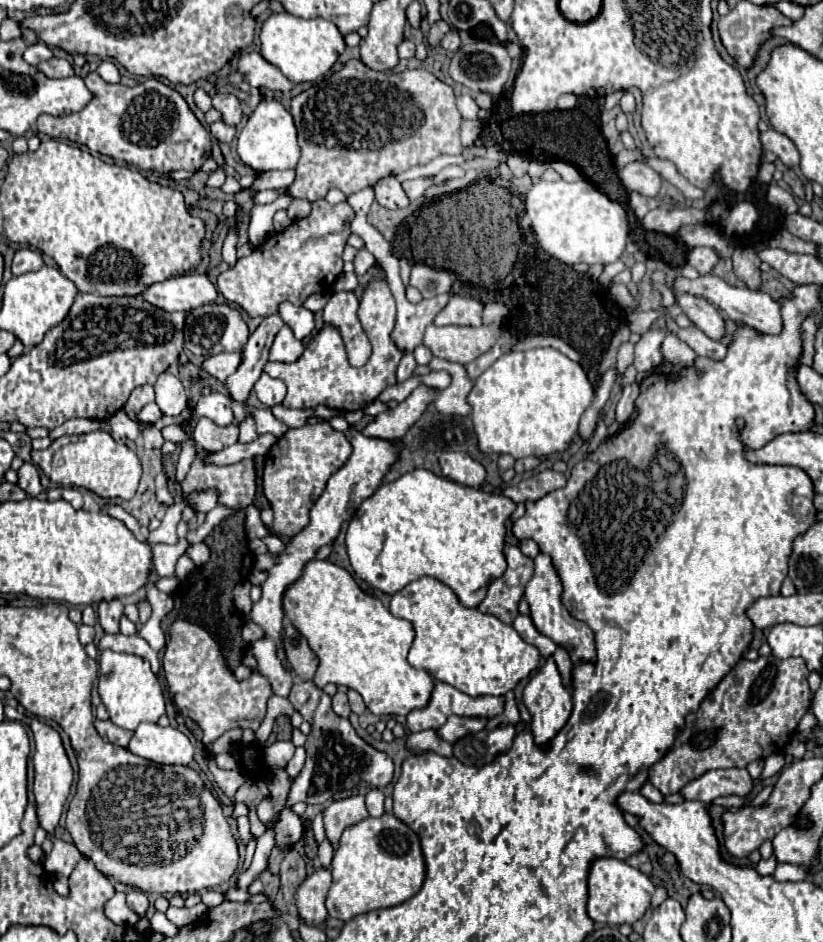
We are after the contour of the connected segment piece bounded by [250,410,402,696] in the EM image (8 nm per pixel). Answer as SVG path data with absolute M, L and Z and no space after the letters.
M362 410L347 412L346 421L350 424L346 438L352 444L352 454L346 460L346 464L334 472L328 480L328 486L324 490L324 494L318 498L318 502L314 504L314 508L310 510L310 524L298 532L296 536L292 536L292 542L286 546L286 550L278 556L272 554L260 554L256 556L256 568L268 570L268 580L262 584L262 598L252 606L250 610L250 618L252 622L256 622L258 626L264 628L266 638L258 640L252 644L252 654L258 660L258 672L268 676L274 694L278 696L288 696L290 688L292 688L292 672L284 670L278 656L276 656L276 646L280 646L280 632L282 632L282 618L284 618L284 610L282 610L282 596L284 590L296 582L302 574L302 568L308 560L312 560L316 556L316 550L324 544L330 544L338 532L342 522L350 520L354 516L354 512L358 510L358 506L374 494L374 490L382 484L382 478L386 476L386 472L392 468L392 464L398 460L402 442L390 442L390 440L382 440L382 438L368 438L362 432L354 430L354 424L358 423L364 413Z

